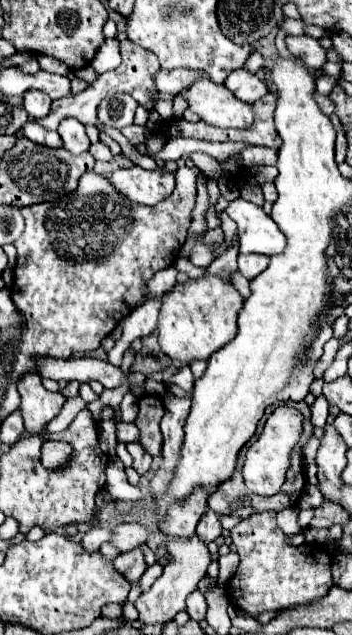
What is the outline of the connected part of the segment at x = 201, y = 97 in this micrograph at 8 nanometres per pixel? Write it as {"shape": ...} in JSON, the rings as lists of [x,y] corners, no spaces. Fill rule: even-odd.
{"shape":[[[200,79],[182,95],[188,99],[190,109],[208,125],[250,129],[254,123],[252,105],[236,99],[224,85],[216,85],[210,79]]]}

